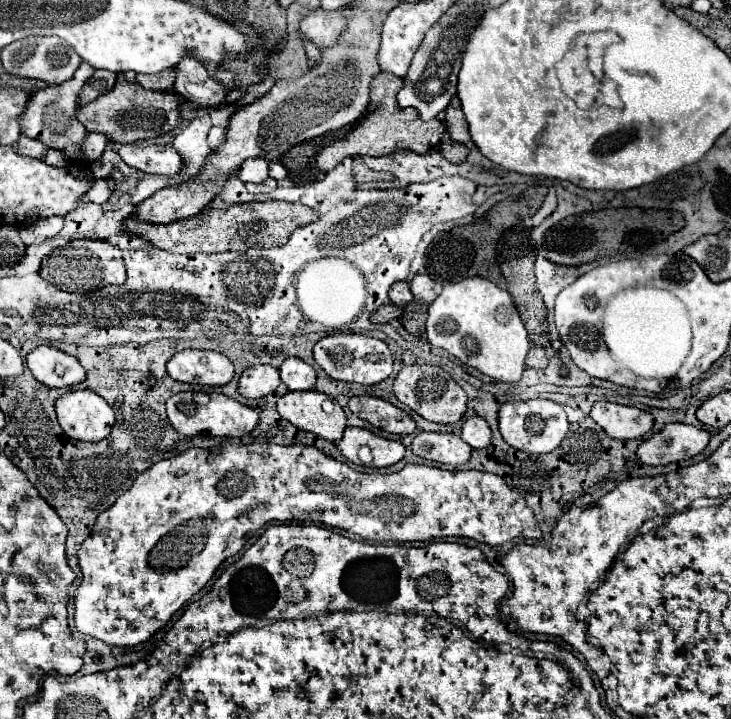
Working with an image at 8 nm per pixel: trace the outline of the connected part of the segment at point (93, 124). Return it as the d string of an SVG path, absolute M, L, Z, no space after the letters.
M118 74L118 80L110 92L102 94L88 106L78 108L76 118L86 126L88 132L100 132L118 144L158 138L176 130L182 122L180 102L172 90L150 90L138 82L128 82L124 74Z

